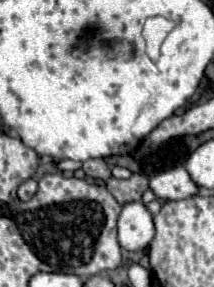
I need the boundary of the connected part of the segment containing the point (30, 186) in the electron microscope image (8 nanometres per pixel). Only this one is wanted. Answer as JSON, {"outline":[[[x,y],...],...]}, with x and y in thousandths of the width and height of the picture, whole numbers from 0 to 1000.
{"outline":[[[145,620],[145,627],[117,627],[117,634],[89,648],[79,683],[89,683],[89,697],[136,697],[164,669],[173,669],[173,634]]]}

